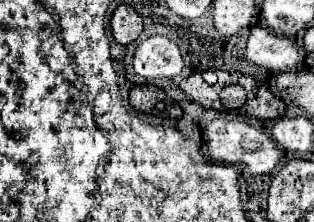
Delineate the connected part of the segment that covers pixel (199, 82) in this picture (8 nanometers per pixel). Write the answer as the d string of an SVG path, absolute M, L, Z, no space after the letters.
M201 73L189 75L187 79L183 79L183 81L179 83L179 87L181 87L181 91L183 91L191 101L203 105L205 109L213 109L213 107L219 107L219 105L221 105L221 103L219 103L219 89L221 89L219 81L217 81L215 85L209 85L209 83L201 77Z

